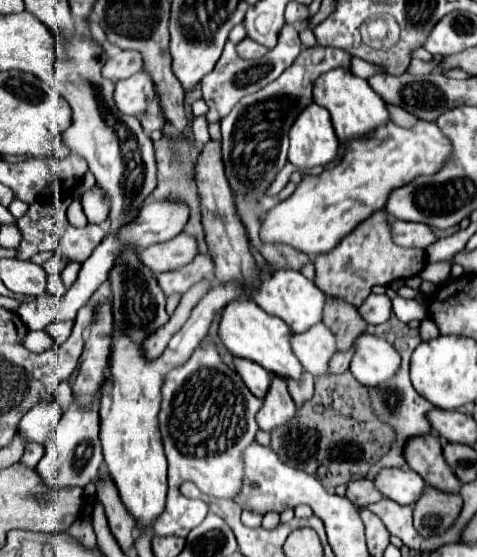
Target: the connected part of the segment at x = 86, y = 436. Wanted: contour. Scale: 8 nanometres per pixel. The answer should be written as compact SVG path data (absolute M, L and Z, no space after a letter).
M110 358L108 364L104 368L104 376L102 376L102 384L100 388L94 392L92 402L84 404L80 402L80 396L72 394L72 402L66 408L66 412L62 412L58 424L54 426L54 430L50 432L50 438L46 440L46 454L44 458L38 462L36 472L44 478L44 482L50 488L64 488L64 486L80 486L84 488L88 482L92 482L100 468L102 468L102 448L100 448L100 398L102 398L102 388L104 384L110 380Z

